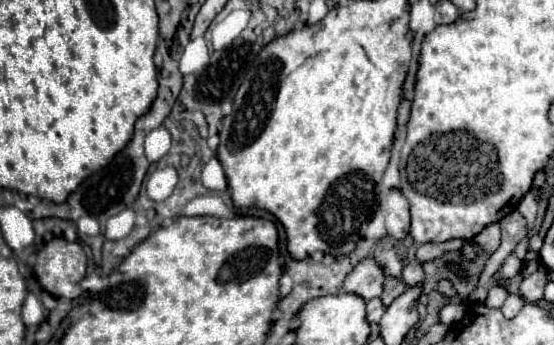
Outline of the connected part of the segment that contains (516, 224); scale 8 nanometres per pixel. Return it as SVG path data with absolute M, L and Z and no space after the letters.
M520 212L508 214L498 224L500 224L500 230L502 230L502 244L494 254L490 254L490 258L488 258L488 262L484 266L484 272L480 276L480 282L478 282L476 290L474 290L474 292L478 292L478 302L486 300L486 296L488 296L486 292L488 292L492 276L500 270L502 262L514 252L518 242L522 242L526 238L526 232L528 232L528 222Z

